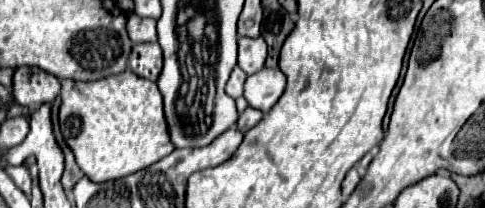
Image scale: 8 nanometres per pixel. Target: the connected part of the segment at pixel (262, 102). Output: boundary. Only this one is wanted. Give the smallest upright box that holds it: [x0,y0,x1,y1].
[245,68,285,112]

